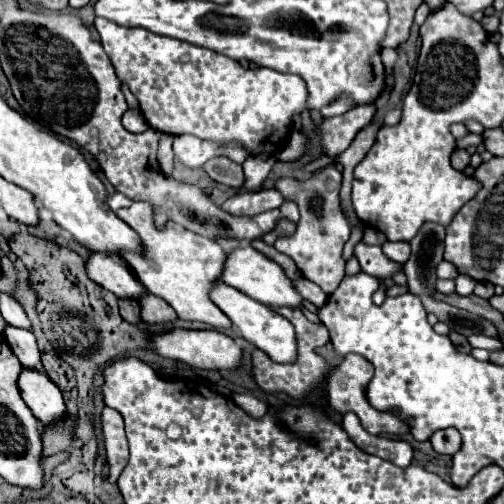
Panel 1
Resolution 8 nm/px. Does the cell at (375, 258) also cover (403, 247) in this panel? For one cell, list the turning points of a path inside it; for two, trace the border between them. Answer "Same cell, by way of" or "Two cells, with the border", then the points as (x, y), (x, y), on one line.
Two cells, with the border (382, 247), (384, 254), (386, 254), (386, 256), (390, 258), (390, 260), (395, 260), (396, 262), (399, 262), (403, 265)

